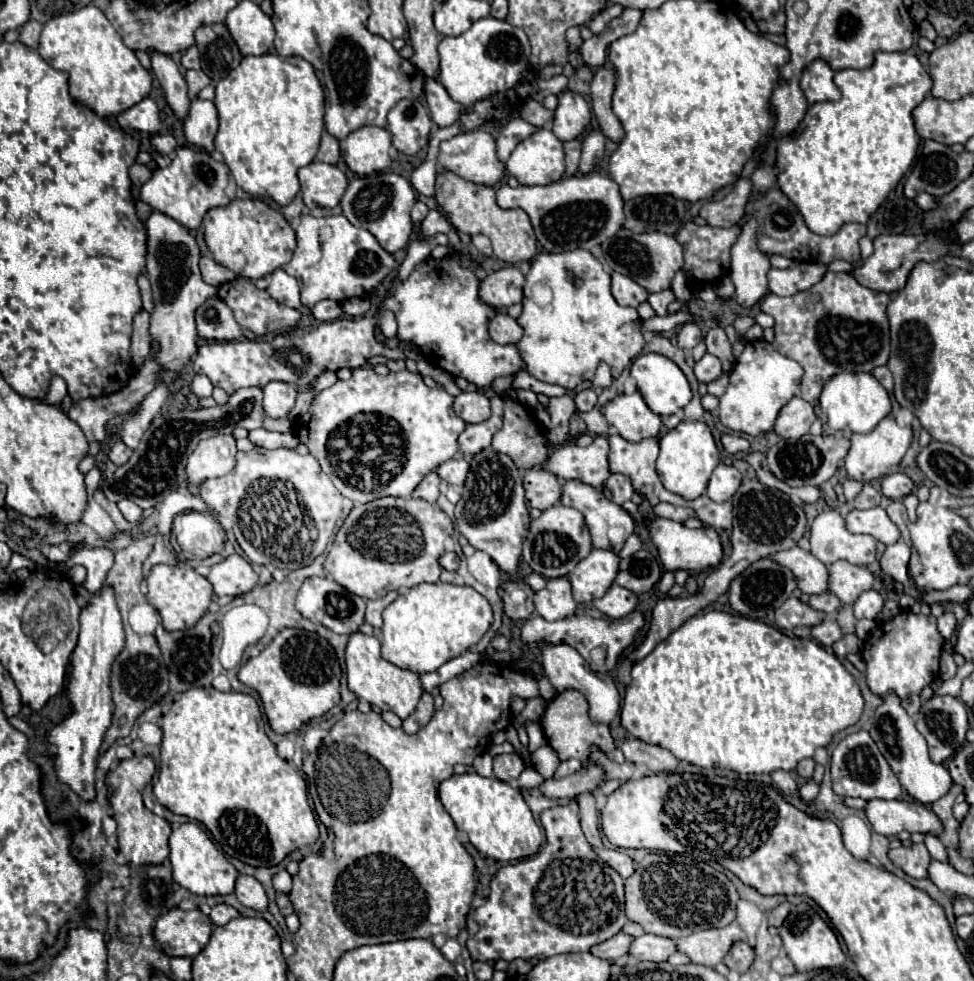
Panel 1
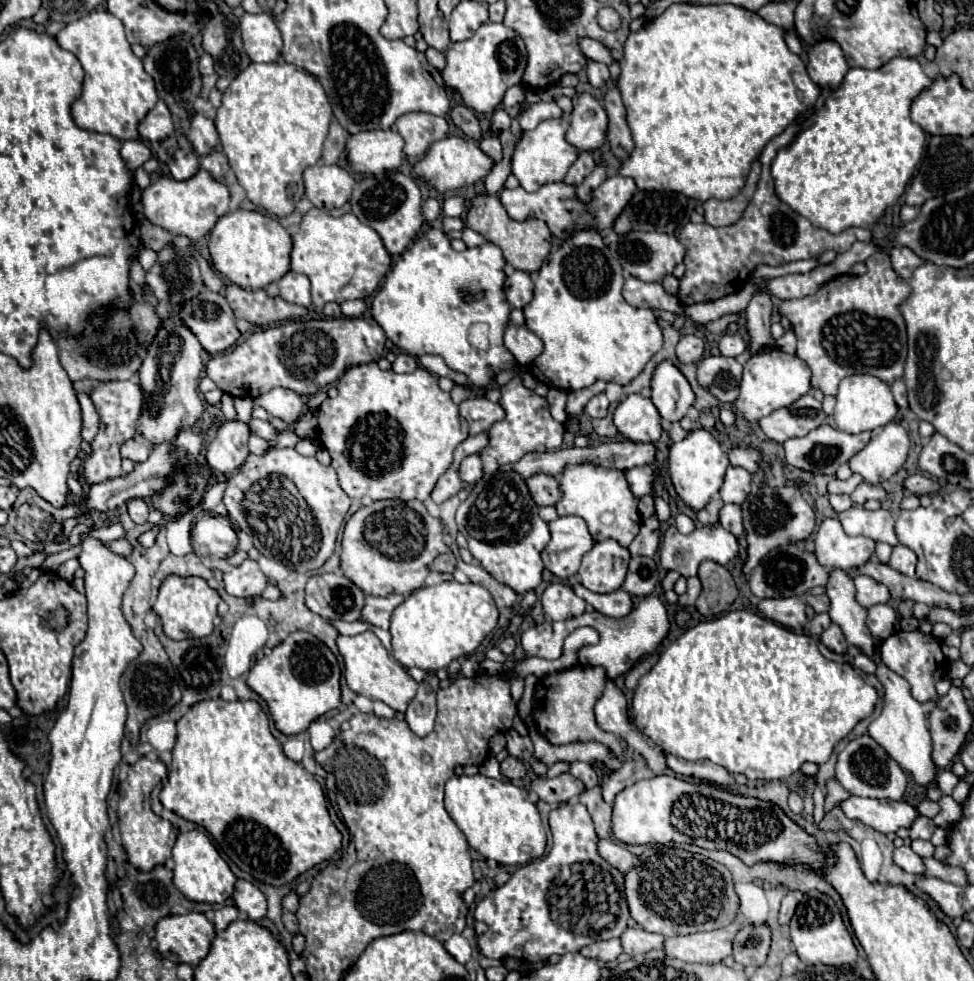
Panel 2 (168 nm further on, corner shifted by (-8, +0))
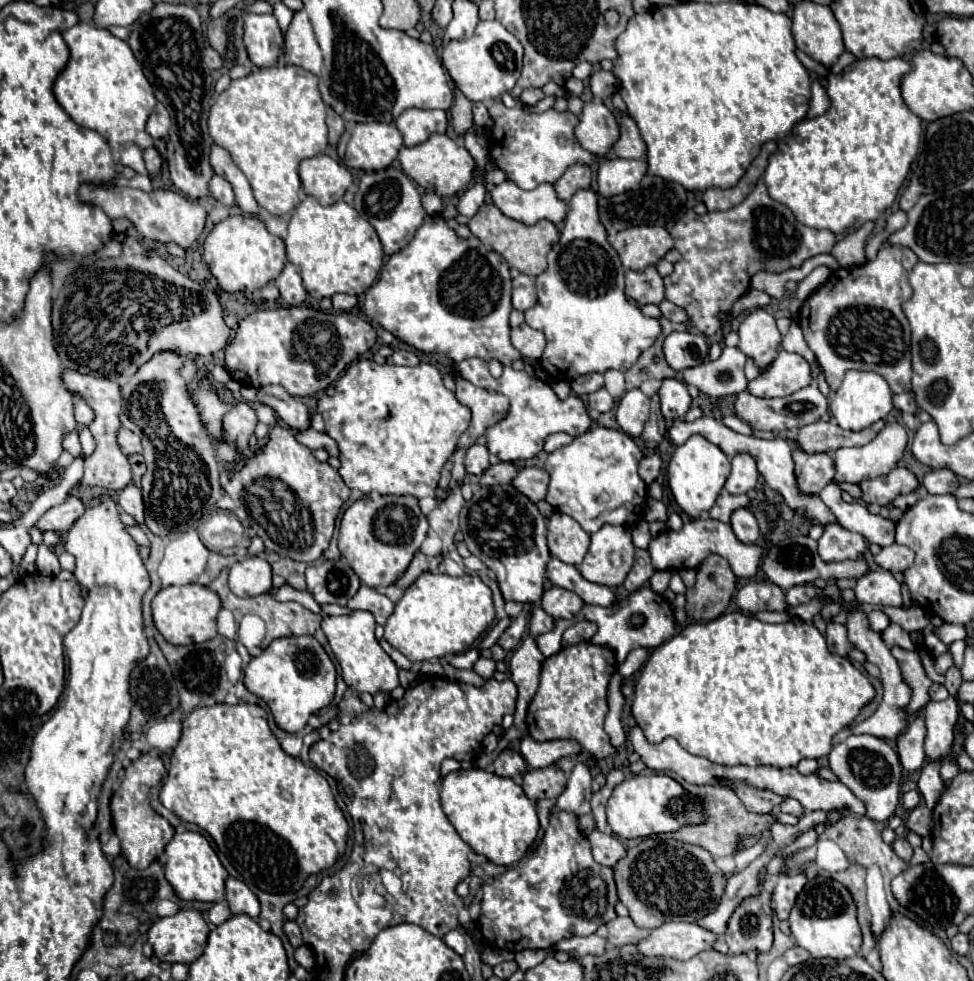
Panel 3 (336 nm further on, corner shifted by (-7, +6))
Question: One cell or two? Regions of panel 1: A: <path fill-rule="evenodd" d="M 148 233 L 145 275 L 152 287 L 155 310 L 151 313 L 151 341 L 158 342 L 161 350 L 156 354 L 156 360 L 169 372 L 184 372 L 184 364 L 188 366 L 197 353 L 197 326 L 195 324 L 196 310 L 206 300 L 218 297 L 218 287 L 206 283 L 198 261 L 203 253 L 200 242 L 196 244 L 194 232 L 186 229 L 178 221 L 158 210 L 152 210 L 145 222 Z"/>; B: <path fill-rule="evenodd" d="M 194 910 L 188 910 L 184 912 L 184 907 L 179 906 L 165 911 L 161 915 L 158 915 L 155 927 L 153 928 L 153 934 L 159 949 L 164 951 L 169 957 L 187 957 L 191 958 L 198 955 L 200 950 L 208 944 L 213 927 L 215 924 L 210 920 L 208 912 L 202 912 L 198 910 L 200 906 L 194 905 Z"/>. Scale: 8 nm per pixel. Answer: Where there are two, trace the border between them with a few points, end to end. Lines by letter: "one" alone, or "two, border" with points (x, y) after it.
A: one
B: one

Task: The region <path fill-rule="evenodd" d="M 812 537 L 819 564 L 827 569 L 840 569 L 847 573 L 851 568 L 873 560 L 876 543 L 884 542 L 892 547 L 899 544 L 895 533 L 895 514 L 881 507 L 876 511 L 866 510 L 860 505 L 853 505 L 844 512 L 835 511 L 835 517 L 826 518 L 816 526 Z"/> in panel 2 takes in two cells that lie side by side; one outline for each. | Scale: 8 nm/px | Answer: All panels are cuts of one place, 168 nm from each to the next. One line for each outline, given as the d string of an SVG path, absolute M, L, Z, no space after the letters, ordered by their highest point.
M853 505L844 512L835 511L835 517L847 536L866 536L874 543L884 542L892 547L899 544L895 533L895 514L881 507L870 511L863 506Z
M836 517L826 518L816 526L813 542L821 566L843 572L873 560L876 543L866 536L850 537L844 533Z

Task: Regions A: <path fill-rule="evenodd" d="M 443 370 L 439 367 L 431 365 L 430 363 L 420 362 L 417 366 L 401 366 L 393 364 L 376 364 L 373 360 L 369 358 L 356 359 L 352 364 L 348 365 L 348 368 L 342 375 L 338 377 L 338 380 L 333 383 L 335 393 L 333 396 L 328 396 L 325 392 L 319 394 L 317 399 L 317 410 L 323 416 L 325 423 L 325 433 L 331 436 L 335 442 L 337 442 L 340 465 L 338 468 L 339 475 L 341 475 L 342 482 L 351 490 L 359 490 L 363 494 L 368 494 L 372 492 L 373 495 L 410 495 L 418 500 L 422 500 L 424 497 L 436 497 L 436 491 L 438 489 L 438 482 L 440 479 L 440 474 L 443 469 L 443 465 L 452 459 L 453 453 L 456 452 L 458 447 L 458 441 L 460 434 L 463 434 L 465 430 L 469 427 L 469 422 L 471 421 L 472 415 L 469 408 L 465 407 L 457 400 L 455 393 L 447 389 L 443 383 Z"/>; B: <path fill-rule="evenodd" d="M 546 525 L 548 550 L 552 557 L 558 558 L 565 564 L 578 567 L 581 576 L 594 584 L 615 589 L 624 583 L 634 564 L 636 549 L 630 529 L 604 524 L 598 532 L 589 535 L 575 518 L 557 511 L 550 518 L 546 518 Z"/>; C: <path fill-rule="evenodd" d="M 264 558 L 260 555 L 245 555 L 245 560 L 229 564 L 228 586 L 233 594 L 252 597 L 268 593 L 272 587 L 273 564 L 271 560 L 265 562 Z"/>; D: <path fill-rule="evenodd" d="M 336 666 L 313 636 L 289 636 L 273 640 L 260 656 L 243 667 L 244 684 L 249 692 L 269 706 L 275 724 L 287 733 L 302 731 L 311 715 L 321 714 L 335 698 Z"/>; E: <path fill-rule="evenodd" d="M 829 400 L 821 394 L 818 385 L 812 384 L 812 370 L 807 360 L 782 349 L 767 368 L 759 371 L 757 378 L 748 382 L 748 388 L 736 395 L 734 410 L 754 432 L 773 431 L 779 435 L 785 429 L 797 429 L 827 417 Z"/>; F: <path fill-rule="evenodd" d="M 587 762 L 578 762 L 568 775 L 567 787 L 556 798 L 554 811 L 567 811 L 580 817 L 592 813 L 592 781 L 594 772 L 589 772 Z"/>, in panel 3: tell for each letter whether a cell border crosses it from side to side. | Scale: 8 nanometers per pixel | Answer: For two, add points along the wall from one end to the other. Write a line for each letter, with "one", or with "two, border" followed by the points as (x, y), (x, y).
A: one
B: two, border (590, 535), (586, 554), (578, 567)
C: one
D: one
E: two, border (811, 383), (781, 397), (759, 397), (752, 395), (746, 390)
F: one

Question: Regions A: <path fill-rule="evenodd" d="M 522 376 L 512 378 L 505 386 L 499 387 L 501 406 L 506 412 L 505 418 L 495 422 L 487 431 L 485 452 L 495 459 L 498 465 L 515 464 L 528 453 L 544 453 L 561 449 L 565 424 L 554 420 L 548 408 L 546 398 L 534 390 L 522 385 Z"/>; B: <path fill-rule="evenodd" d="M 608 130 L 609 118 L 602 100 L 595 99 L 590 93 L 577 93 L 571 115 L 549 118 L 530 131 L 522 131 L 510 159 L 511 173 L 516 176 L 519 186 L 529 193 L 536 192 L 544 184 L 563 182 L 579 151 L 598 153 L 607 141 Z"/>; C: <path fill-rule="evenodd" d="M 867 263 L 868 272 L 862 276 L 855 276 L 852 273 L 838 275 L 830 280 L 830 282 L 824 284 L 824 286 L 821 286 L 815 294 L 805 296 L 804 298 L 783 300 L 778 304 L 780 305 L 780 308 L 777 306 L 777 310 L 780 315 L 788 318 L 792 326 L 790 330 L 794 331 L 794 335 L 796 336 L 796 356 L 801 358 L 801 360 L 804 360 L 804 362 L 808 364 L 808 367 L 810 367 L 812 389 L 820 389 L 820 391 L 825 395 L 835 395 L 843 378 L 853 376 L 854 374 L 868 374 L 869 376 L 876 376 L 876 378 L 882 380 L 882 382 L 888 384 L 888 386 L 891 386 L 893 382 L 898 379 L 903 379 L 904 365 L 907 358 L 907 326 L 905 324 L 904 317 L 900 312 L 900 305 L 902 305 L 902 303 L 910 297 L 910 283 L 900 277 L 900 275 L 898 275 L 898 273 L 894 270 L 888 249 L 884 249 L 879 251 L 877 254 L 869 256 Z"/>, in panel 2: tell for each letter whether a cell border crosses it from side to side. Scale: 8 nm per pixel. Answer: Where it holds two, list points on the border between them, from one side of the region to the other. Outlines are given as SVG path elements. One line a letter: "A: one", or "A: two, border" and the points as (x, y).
A: one
B: two, border (568, 116), (569, 125), (565, 132), (565, 138), (579, 150)
C: one

